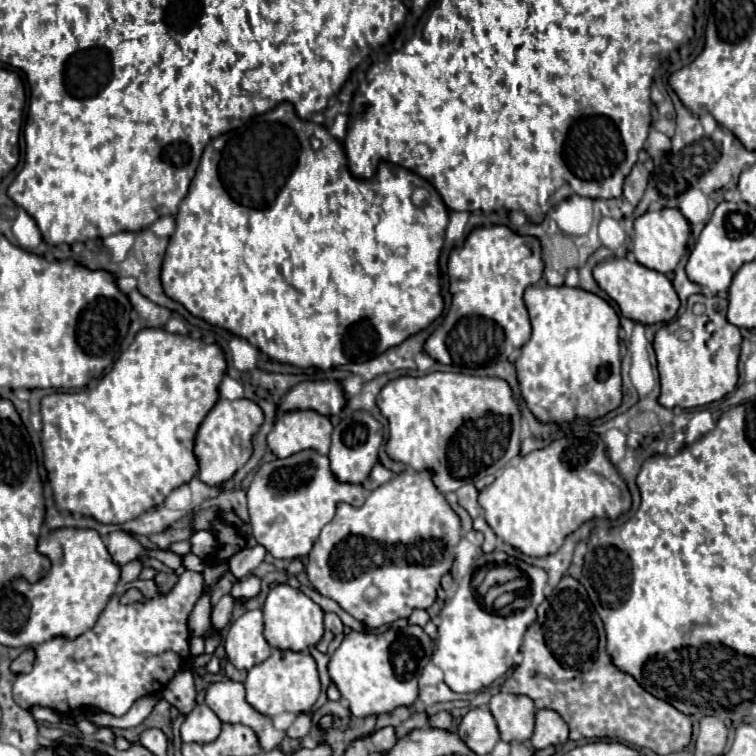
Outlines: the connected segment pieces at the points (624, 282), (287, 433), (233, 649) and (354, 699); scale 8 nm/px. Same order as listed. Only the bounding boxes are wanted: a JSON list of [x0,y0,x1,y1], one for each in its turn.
[[594,257,680,325],[268,409,332,459],[226,611,272,669],[330,623,432,717]]

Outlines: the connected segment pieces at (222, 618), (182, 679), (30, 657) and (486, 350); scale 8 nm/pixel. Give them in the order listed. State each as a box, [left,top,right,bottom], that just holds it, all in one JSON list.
[[212,593,234,629],[162,669,196,713],[10,649,34,673],[424,225,542,375]]

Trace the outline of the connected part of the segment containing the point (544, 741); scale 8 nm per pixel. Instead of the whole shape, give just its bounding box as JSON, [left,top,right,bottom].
[532,709,568,749]

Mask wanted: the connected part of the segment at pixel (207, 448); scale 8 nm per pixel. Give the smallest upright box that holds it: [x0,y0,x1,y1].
[196,399,264,487]

